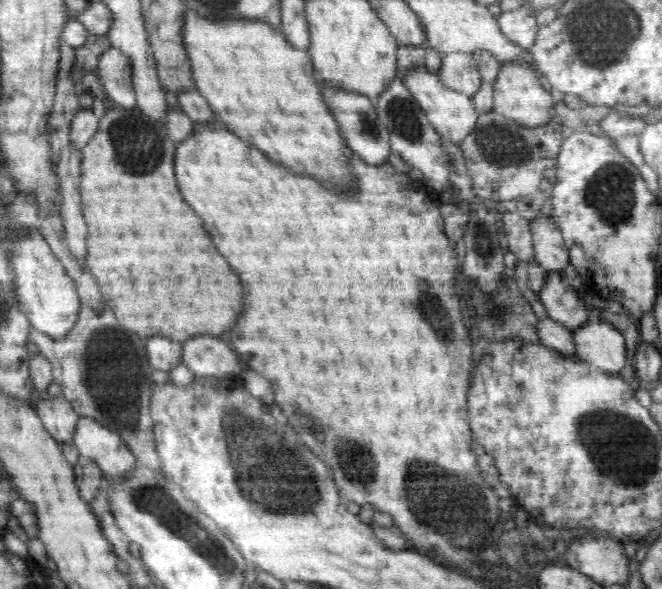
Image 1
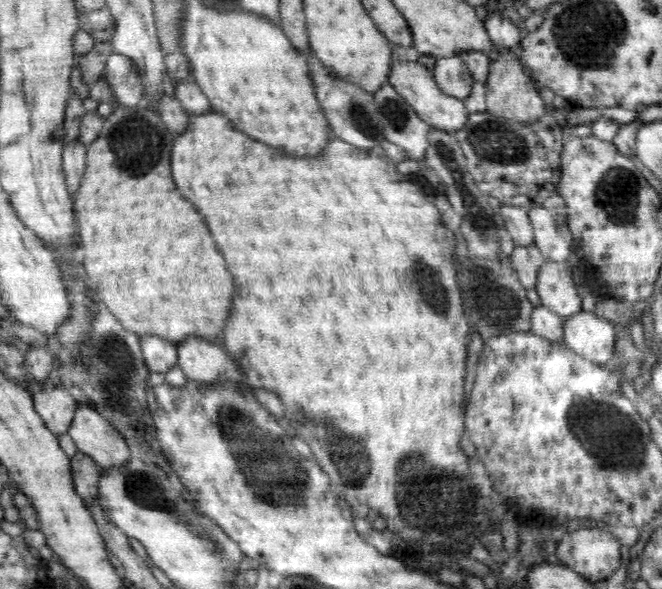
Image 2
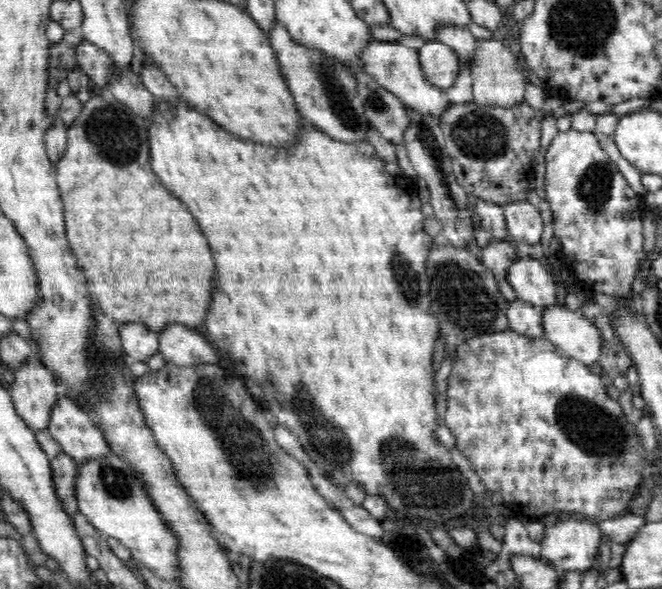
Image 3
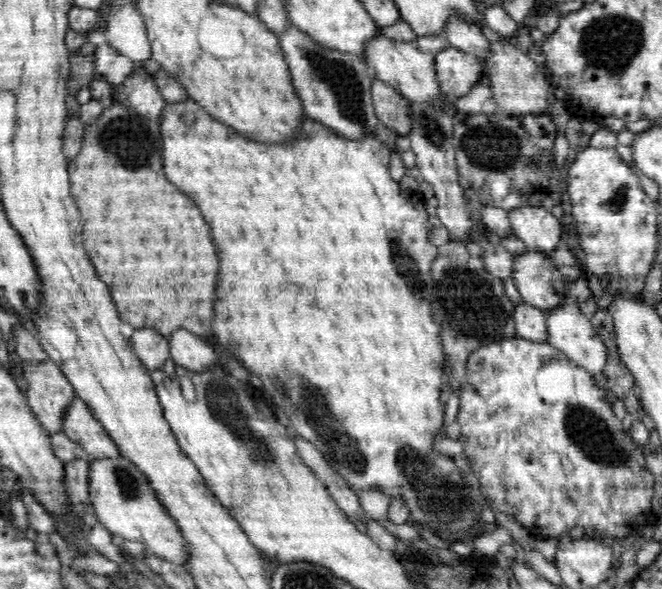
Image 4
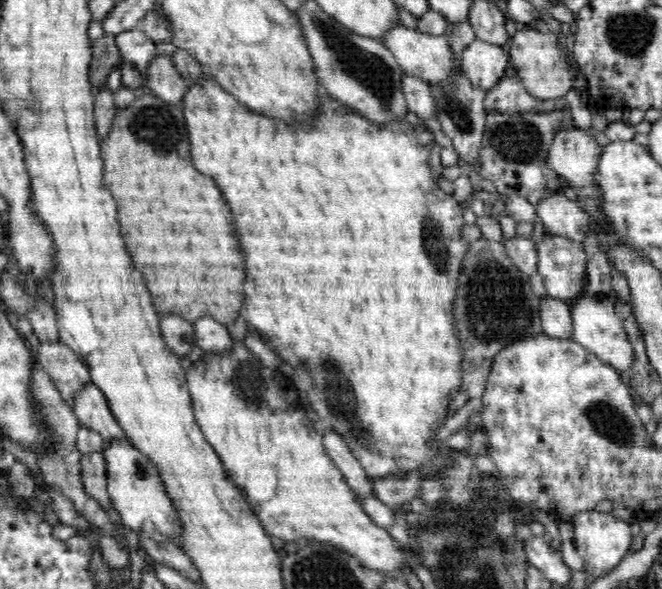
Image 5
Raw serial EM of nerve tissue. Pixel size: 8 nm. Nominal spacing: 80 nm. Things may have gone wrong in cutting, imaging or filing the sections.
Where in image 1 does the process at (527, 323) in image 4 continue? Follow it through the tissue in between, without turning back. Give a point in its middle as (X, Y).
(555, 335)

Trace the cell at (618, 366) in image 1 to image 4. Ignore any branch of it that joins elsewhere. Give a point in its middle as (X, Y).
(567, 329)

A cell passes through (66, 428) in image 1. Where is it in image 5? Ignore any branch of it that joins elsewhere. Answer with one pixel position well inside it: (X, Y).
(65, 368)

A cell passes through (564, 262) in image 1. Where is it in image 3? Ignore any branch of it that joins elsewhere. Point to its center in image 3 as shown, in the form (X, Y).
(524, 221)

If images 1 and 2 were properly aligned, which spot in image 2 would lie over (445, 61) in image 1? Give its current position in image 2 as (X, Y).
(440, 67)

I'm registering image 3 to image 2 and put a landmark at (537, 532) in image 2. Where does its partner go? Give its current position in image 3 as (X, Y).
(527, 525)

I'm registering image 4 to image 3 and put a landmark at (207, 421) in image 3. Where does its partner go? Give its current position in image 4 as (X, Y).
(224, 429)

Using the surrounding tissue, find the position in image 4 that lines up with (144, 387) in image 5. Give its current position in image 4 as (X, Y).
(120, 398)

